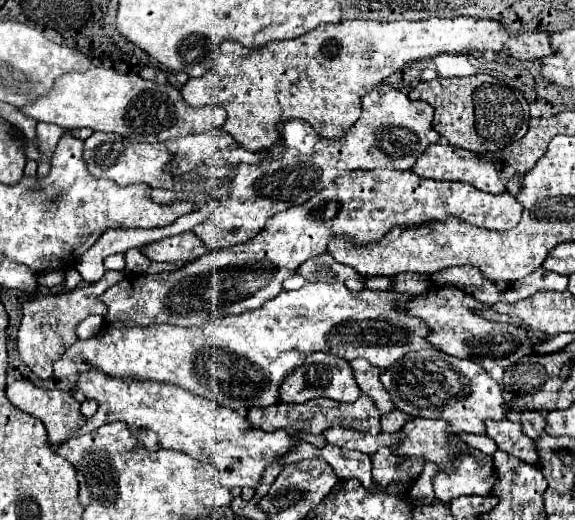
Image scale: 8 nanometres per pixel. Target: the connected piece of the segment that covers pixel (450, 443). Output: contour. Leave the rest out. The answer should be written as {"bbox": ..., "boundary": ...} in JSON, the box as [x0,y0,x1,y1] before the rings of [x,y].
{"bbox":[396,418,496,502],"boundary":[[[414,418],[404,424],[402,428],[406,440],[396,448],[396,454],[402,458],[420,458],[424,462],[432,462],[440,468],[434,476],[434,496],[440,502],[450,502],[460,496],[488,496],[492,486],[496,484],[496,470],[492,470],[492,456],[478,454],[456,434],[450,432],[450,426],[444,420],[428,420],[428,418]]]}

